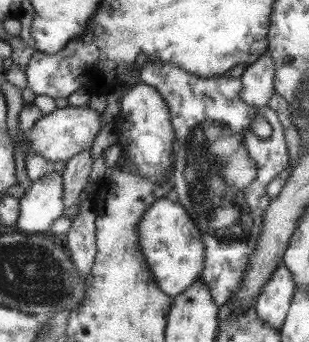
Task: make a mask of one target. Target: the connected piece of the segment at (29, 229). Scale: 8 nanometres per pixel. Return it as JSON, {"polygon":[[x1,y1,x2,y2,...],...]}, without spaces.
{"polygon":[[57,170,33,182,21,198,17,228,24,233,49,234,52,224,64,214,63,172]]}

